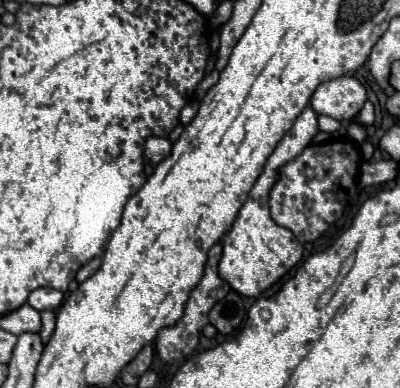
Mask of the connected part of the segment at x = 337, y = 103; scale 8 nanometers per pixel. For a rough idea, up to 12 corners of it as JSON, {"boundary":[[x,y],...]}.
{"boundary":[[353,76],[323,82],[311,96],[317,114],[353,120],[367,90]]}

